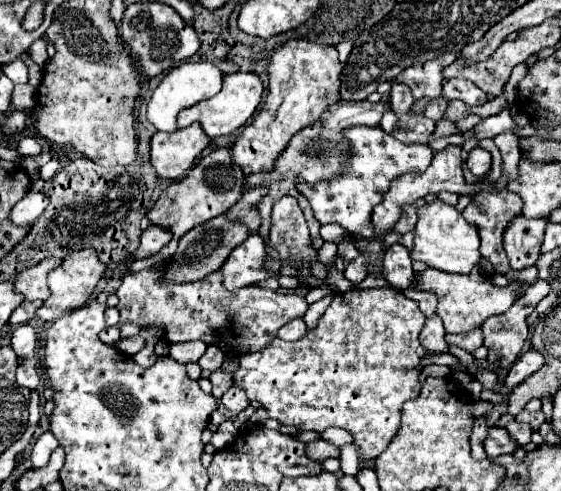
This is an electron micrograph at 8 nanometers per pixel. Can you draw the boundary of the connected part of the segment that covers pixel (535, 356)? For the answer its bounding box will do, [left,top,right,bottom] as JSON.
[505,349,545,389]

